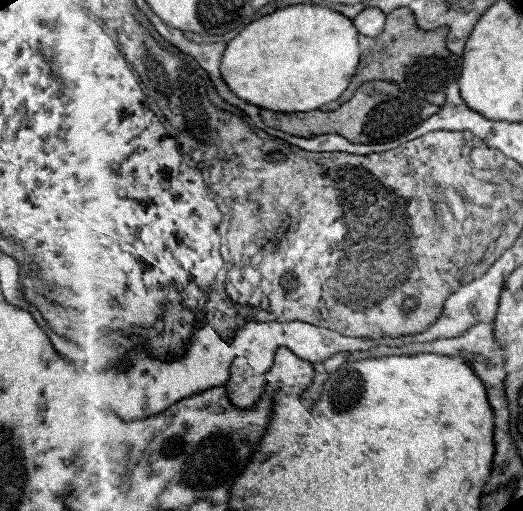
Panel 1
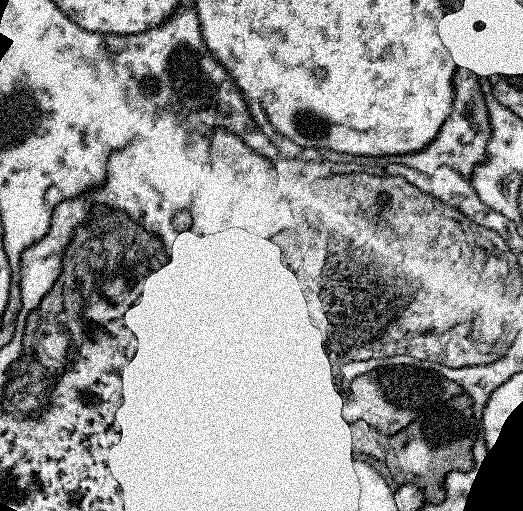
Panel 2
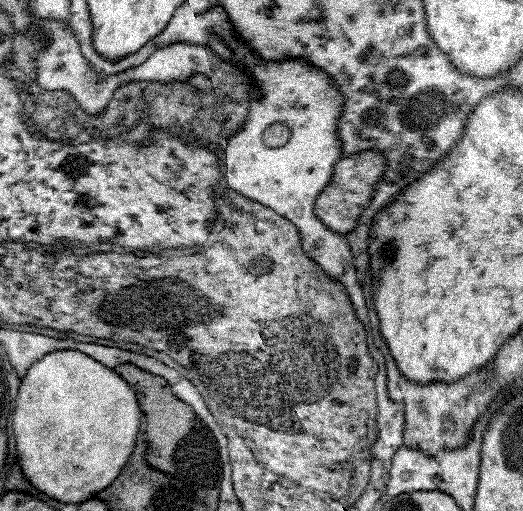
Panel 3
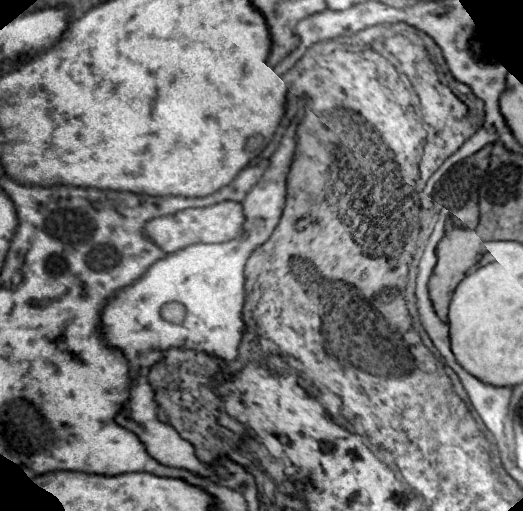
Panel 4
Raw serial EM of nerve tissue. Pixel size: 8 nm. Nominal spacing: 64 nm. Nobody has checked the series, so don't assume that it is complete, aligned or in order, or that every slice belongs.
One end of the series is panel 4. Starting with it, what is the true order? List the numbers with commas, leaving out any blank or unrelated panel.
4, 3, 2, 1

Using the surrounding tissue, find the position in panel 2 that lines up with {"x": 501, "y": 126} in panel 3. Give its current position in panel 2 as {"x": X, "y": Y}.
{"x": 230, "y": 20}

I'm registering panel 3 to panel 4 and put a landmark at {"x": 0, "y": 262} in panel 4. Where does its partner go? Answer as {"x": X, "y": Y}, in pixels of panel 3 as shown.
{"x": 432, "y": 36}

